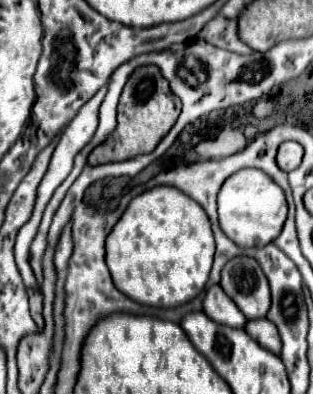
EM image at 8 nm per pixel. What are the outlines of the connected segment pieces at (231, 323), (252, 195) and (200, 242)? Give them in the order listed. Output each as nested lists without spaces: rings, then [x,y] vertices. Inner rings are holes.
[[[219,285],[207,289],[205,301],[203,301],[203,311],[207,317],[211,317],[219,325],[227,325],[233,329],[245,329],[247,319],[239,311],[239,307],[223,293]]]
[[[241,169],[239,173],[231,175],[217,197],[219,203],[219,223],[223,233],[235,241],[239,247],[265,247],[273,243],[287,219],[287,201],[279,185],[271,181],[265,173],[259,173],[259,169]]]
[[[155,187],[135,197],[107,237],[107,265],[115,287],[149,307],[181,307],[203,293],[213,255],[215,241],[203,207],[175,187]]]

